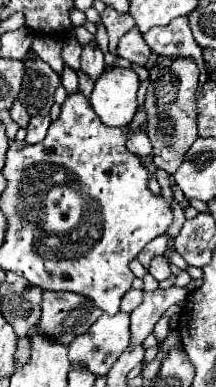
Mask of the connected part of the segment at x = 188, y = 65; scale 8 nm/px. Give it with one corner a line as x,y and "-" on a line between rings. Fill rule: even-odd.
159,57
157,65
151,67
151,79
145,93
145,111
147,111
147,135
153,145
153,161
159,169
165,169
167,173
175,173
179,165
183,163
183,153
187,153
187,147
195,141
197,135
197,81
199,81
199,67
193,57

